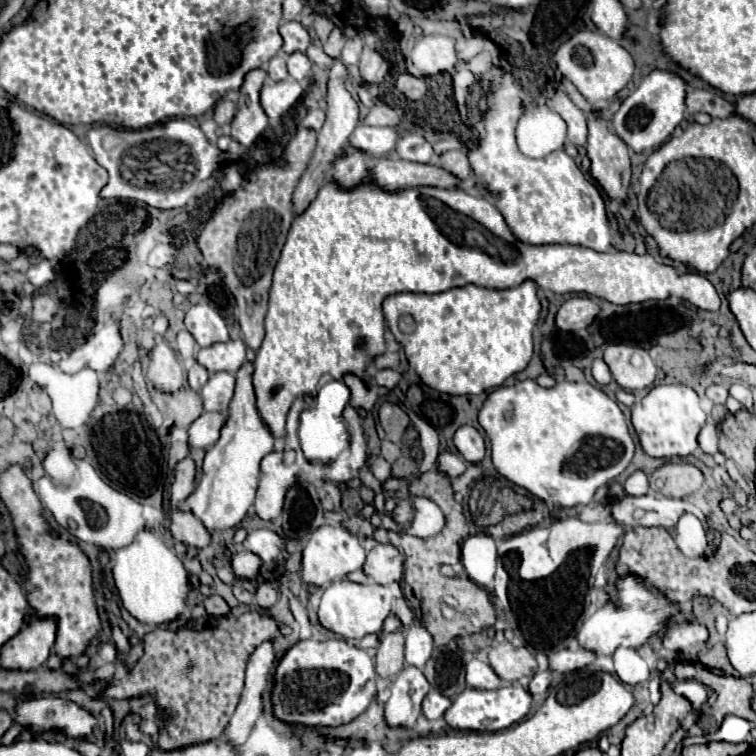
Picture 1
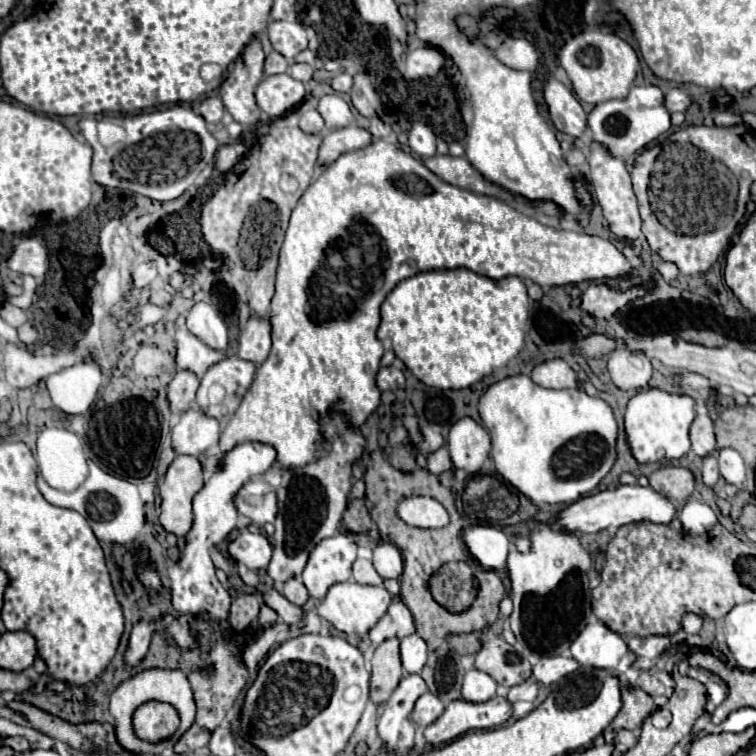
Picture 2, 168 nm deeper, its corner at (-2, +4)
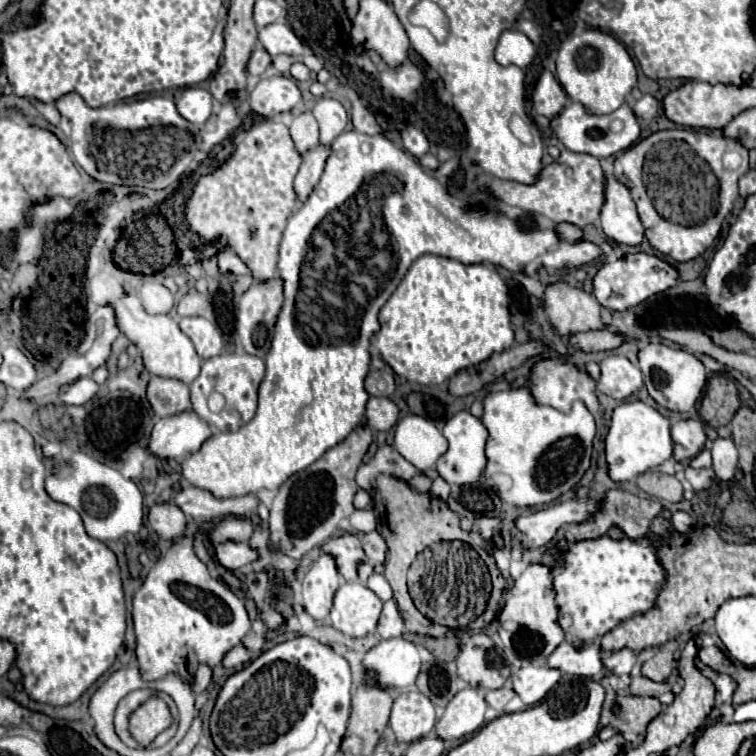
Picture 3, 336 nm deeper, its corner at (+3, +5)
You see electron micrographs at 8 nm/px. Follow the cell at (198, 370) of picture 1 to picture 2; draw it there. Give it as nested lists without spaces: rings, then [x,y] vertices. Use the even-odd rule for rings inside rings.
[[[177,370],[167,388],[167,398],[173,412],[183,412],[195,406],[195,392],[199,382],[201,380],[191,370]]]

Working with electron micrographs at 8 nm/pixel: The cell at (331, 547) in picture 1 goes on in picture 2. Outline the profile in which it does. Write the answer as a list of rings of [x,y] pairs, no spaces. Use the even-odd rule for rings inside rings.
[[[335,534],[321,540],[309,554],[303,570],[303,584],[315,600],[327,594],[327,588],[335,582],[351,578],[351,566],[357,558],[357,544],[349,534]]]

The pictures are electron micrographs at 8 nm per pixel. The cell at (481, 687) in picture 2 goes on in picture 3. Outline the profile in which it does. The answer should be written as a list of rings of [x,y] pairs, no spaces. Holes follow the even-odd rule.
[[[462,689],[444,709],[440,721],[434,727],[434,735],[442,741],[456,741],[466,735],[472,735],[484,725],[484,713],[486,713],[486,701],[484,697],[472,689]]]

